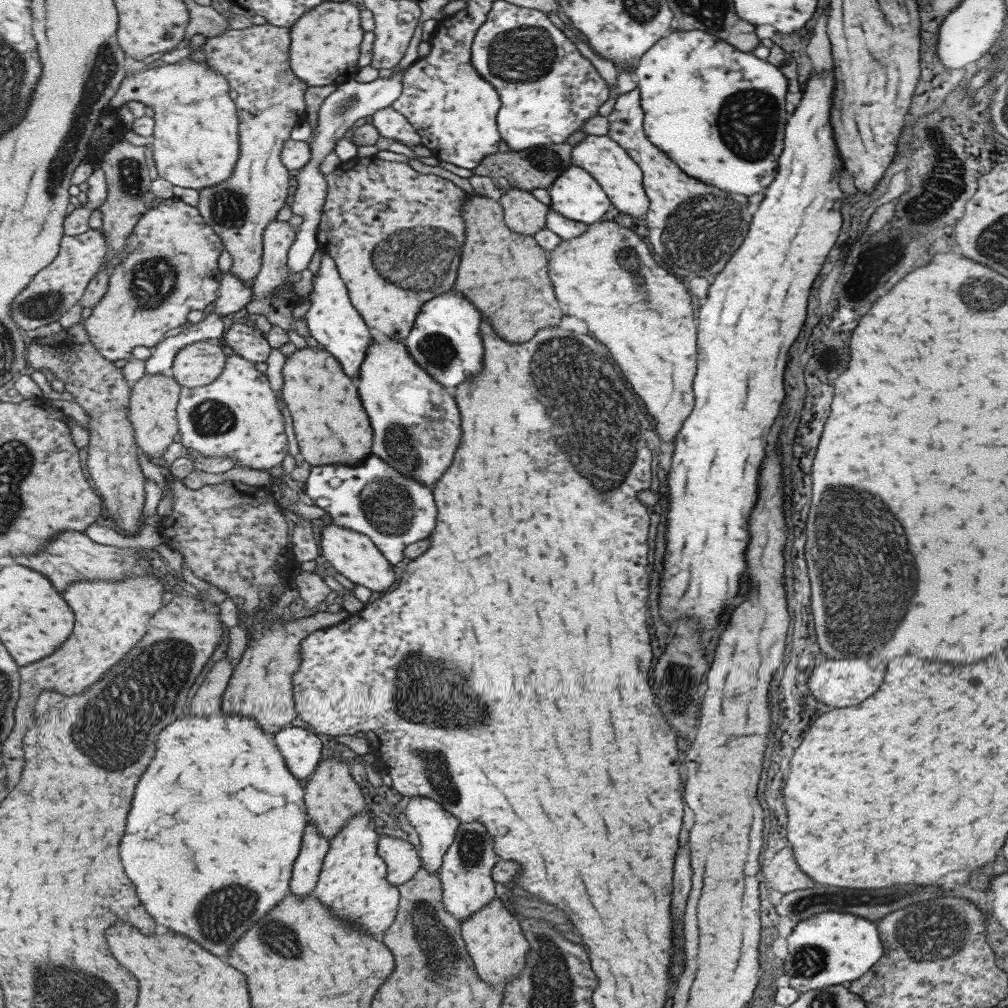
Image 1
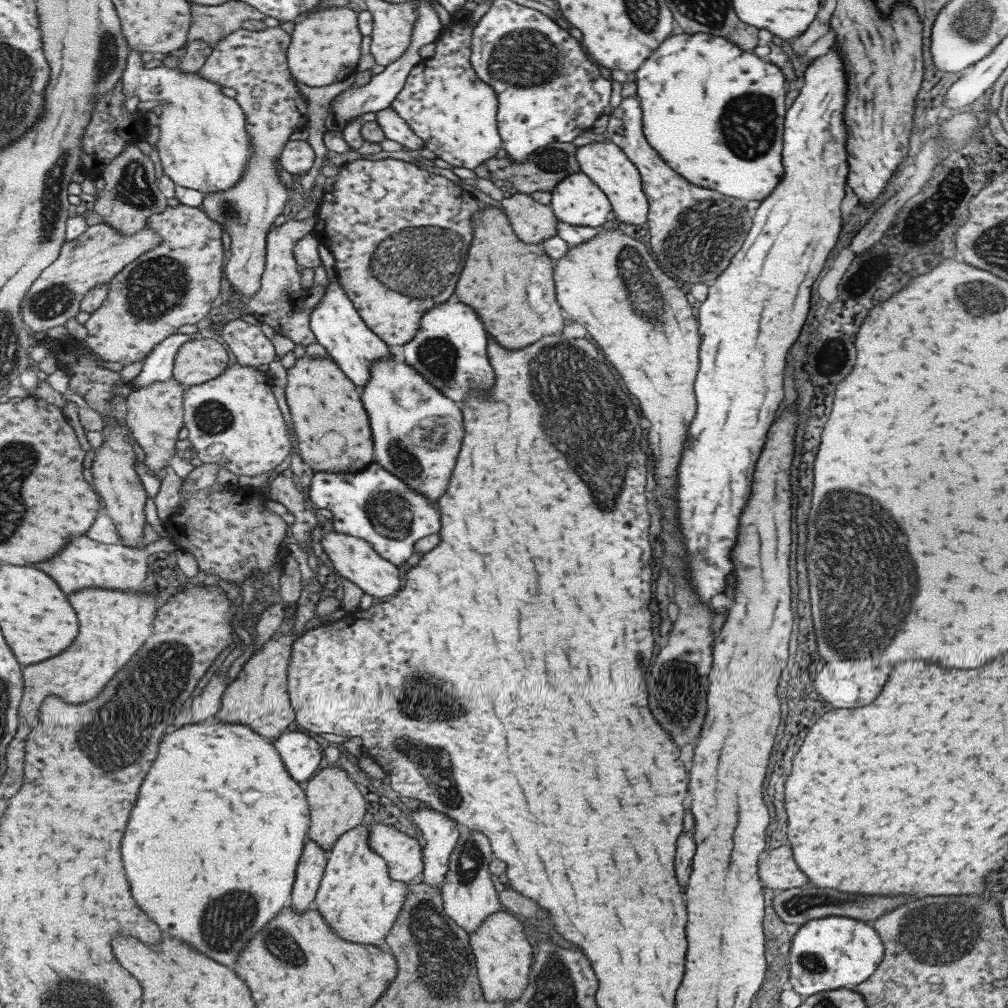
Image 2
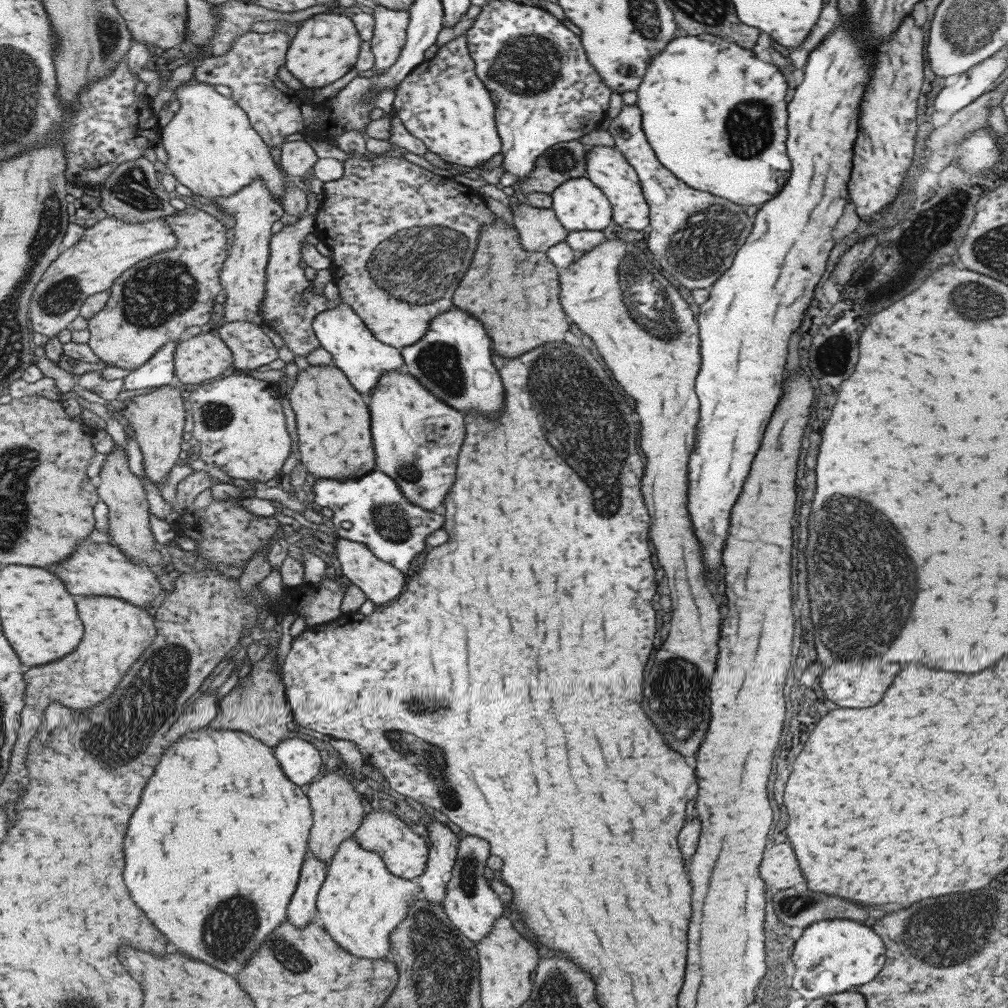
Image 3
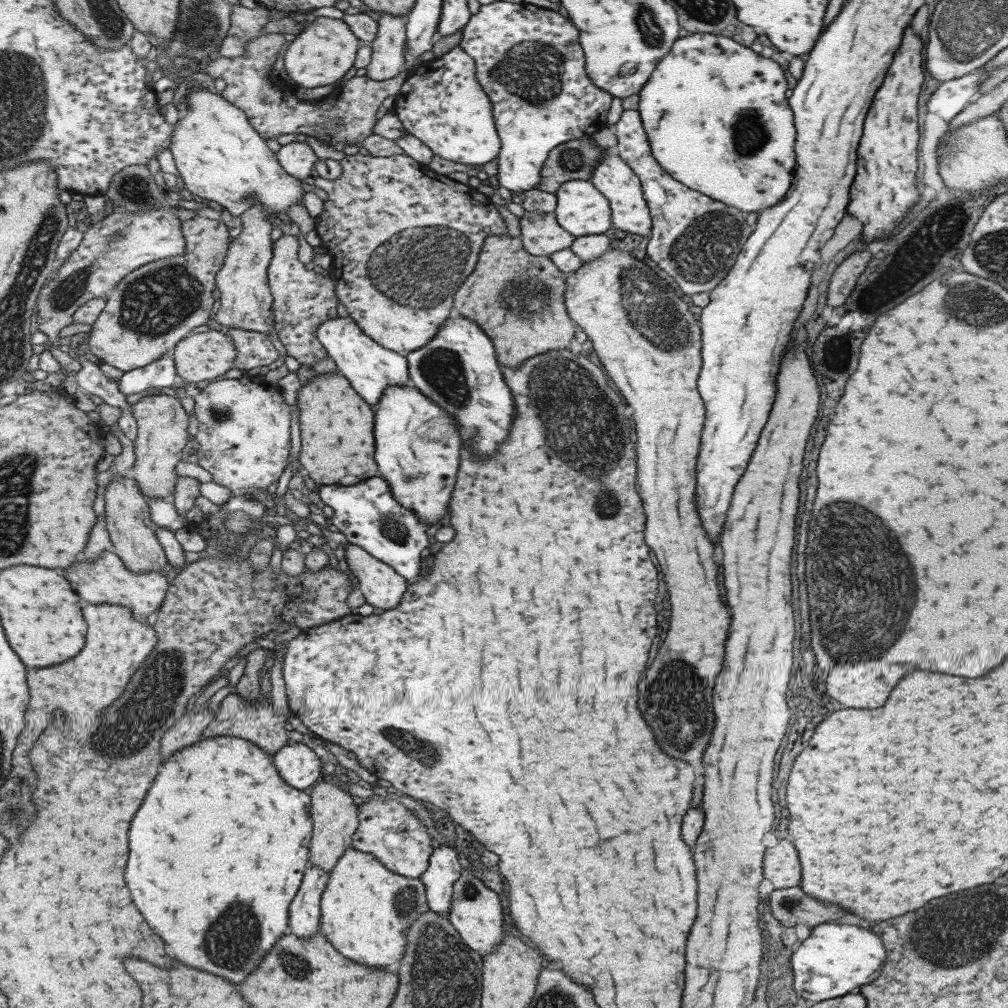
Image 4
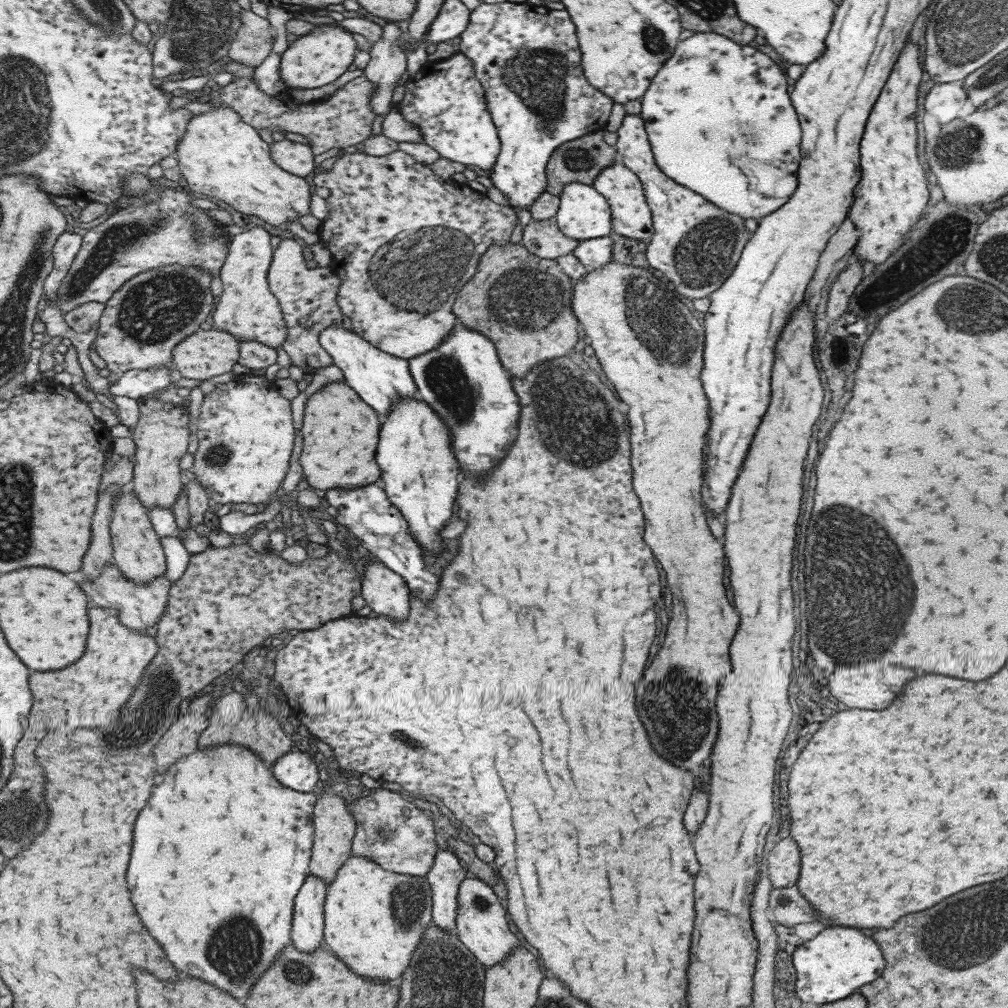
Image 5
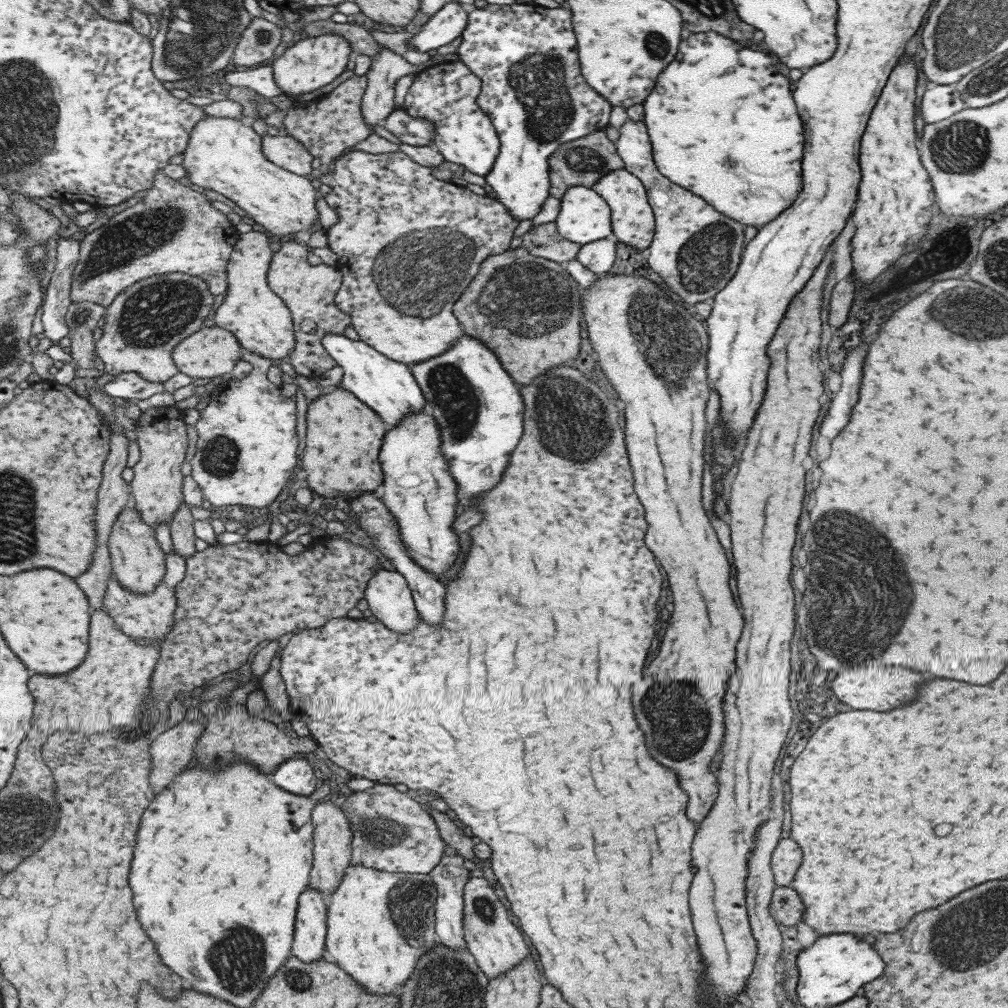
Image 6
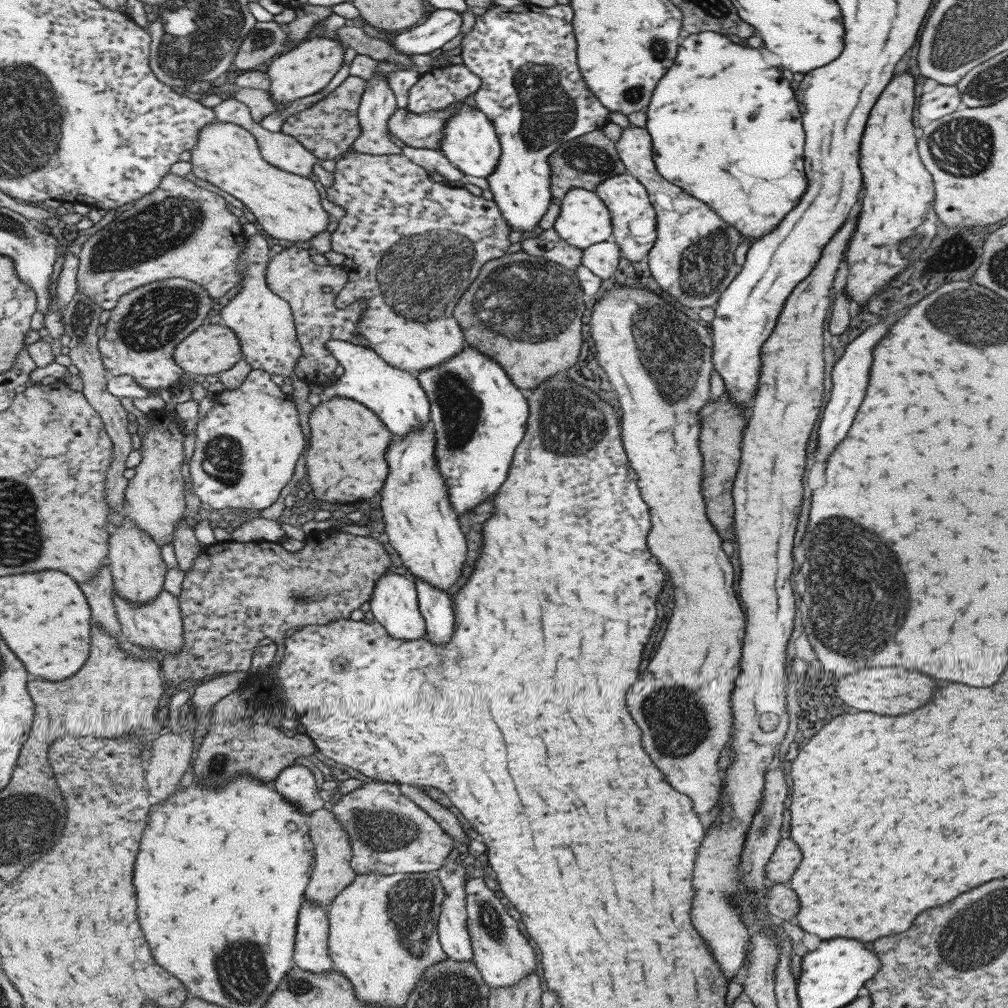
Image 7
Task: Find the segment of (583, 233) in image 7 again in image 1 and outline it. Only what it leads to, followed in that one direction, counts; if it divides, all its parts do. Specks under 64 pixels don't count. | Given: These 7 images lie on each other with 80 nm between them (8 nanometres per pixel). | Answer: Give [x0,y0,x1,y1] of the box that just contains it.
[546,165,610,223]

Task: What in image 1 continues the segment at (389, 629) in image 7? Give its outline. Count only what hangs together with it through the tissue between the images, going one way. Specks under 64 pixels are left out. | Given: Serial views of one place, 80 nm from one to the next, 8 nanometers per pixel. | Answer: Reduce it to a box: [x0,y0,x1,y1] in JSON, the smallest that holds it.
[319,523,398,592]

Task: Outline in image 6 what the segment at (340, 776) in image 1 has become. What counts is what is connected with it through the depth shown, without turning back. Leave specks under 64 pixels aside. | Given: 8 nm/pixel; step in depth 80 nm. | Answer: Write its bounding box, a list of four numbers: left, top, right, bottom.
[309,800,352,894]

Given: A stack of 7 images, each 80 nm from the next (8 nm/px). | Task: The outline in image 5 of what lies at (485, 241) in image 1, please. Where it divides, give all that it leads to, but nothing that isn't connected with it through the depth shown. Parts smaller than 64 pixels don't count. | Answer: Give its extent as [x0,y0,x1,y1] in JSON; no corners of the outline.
[452,242,578,378]

